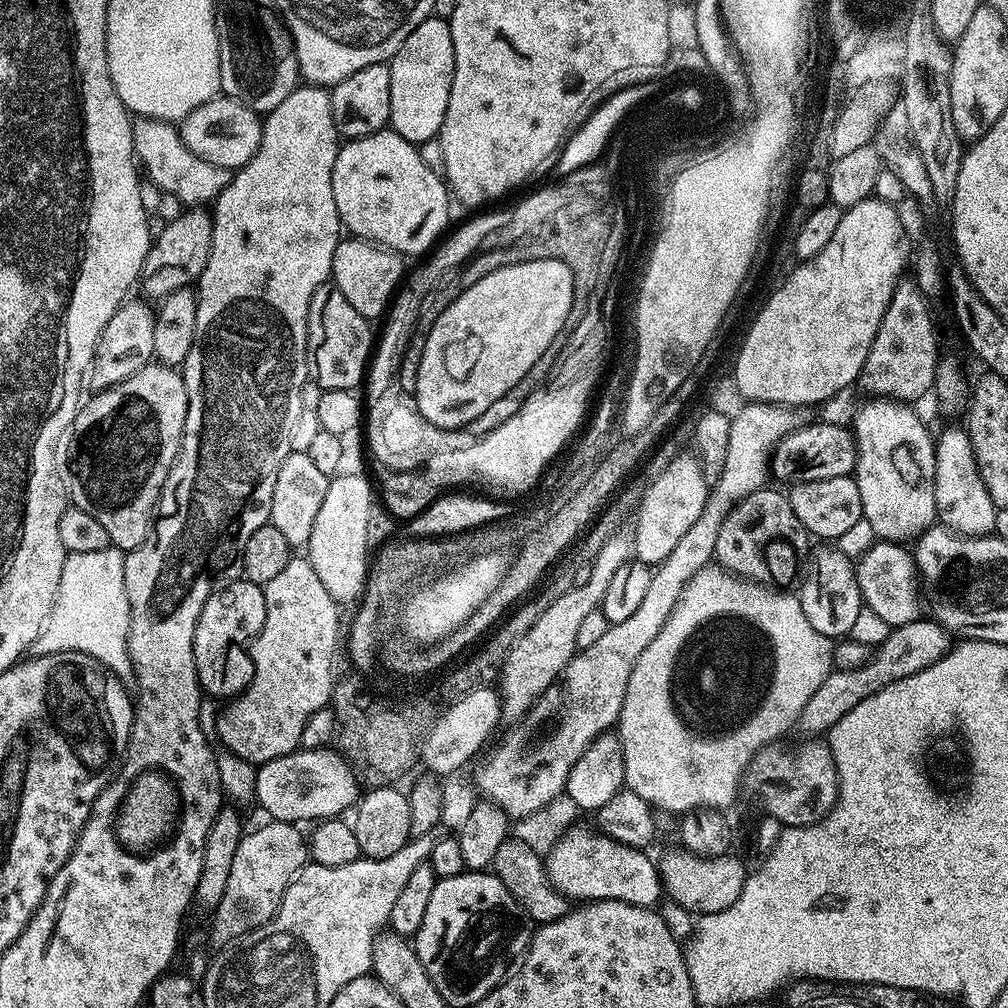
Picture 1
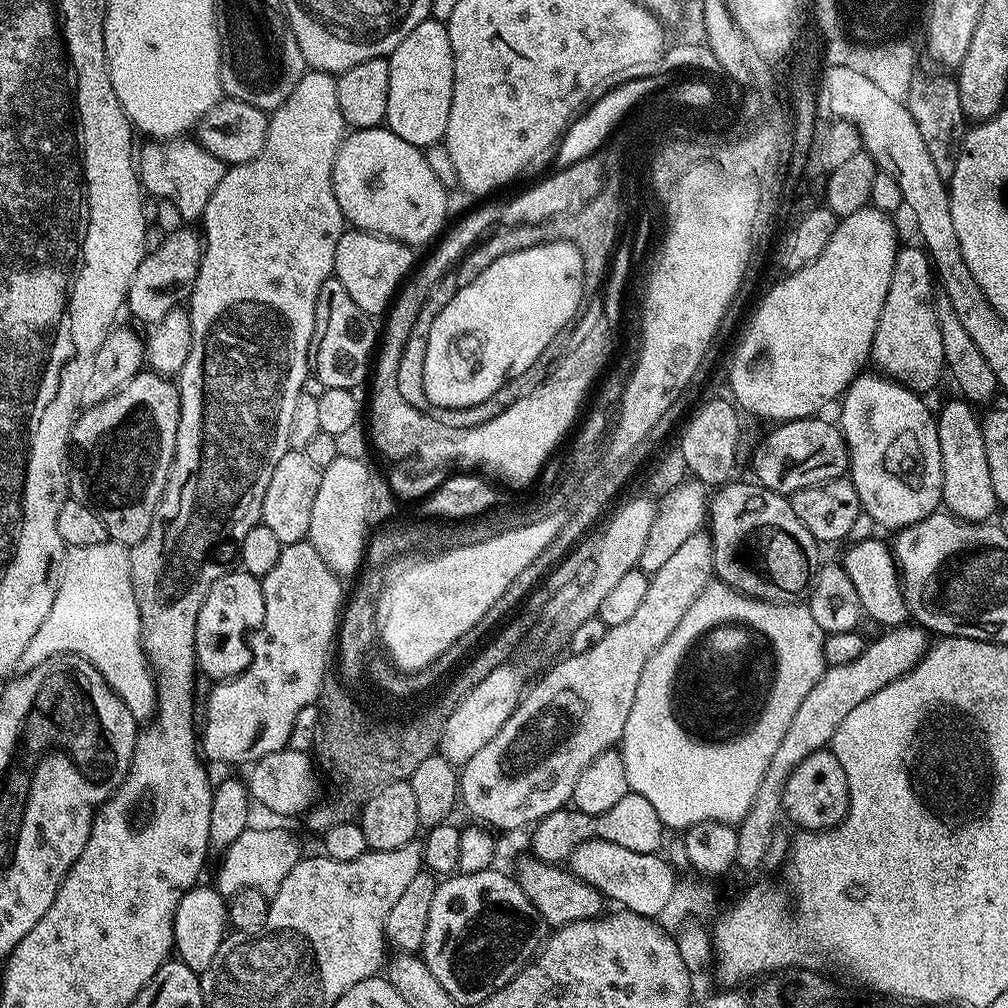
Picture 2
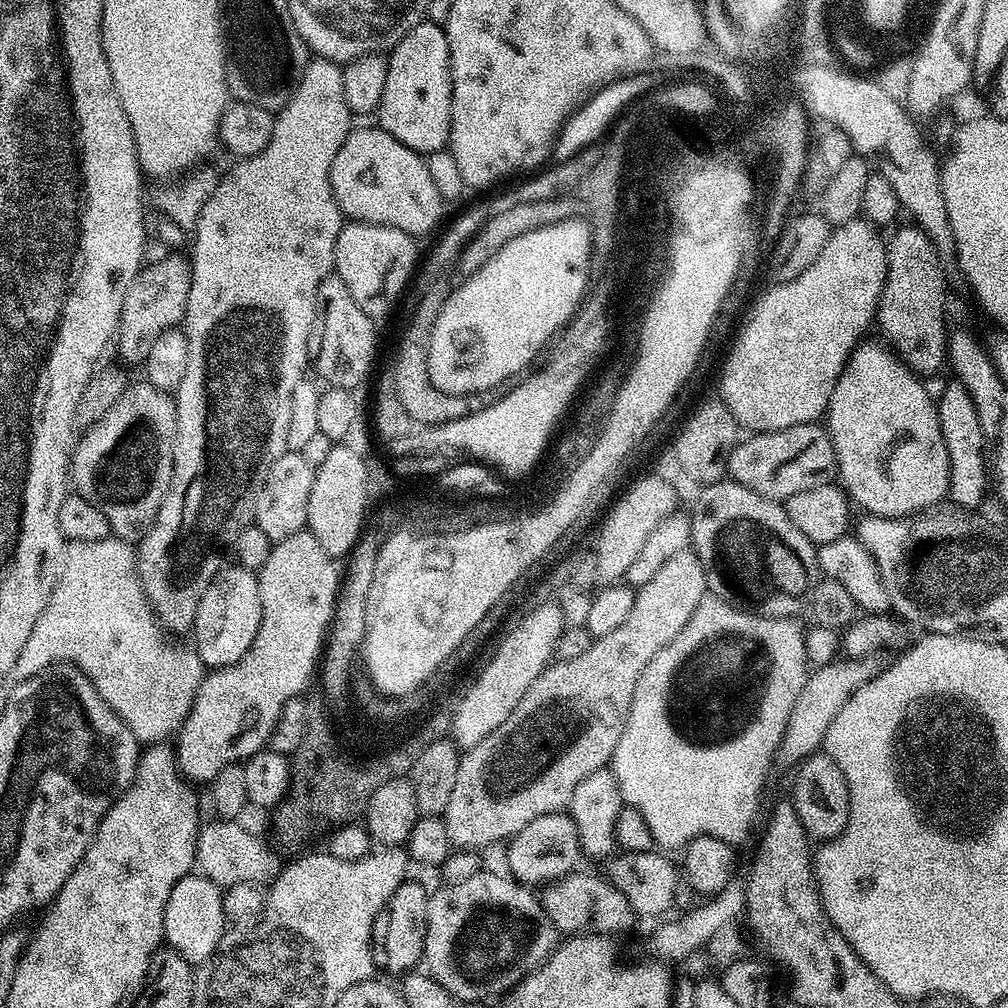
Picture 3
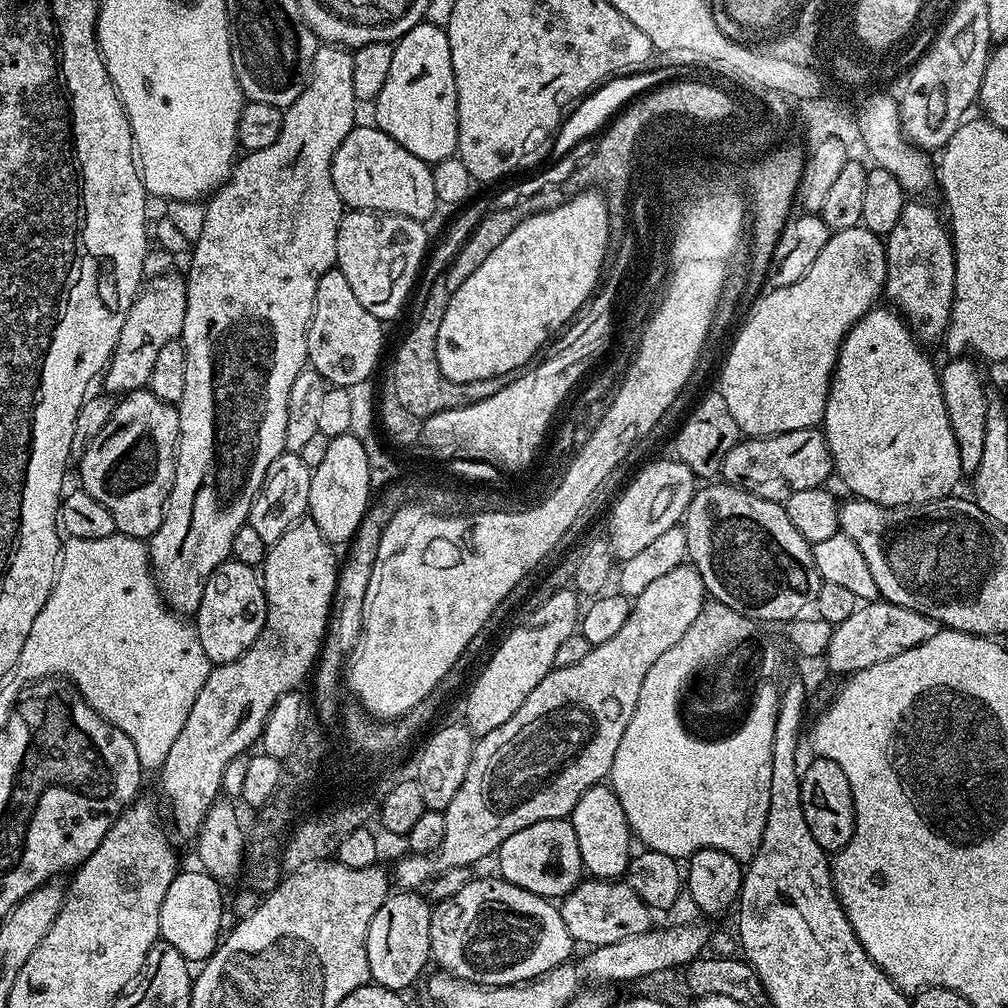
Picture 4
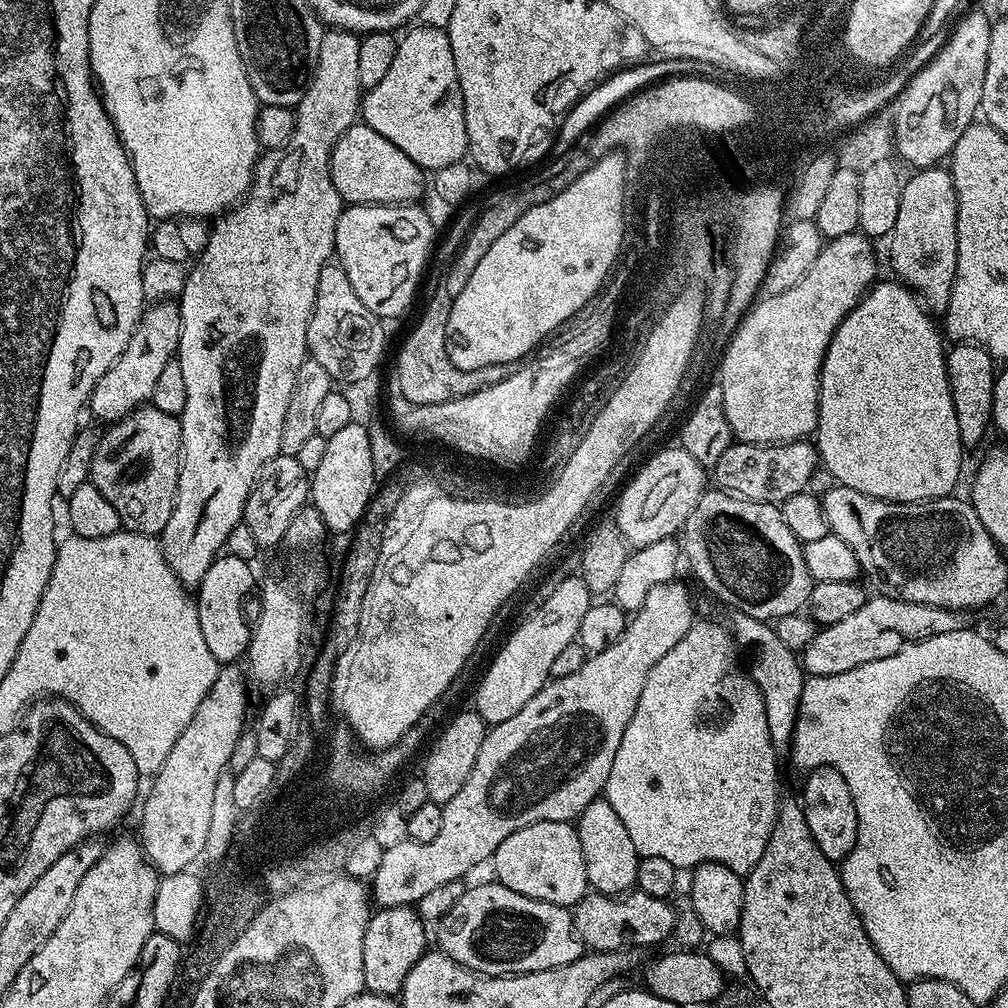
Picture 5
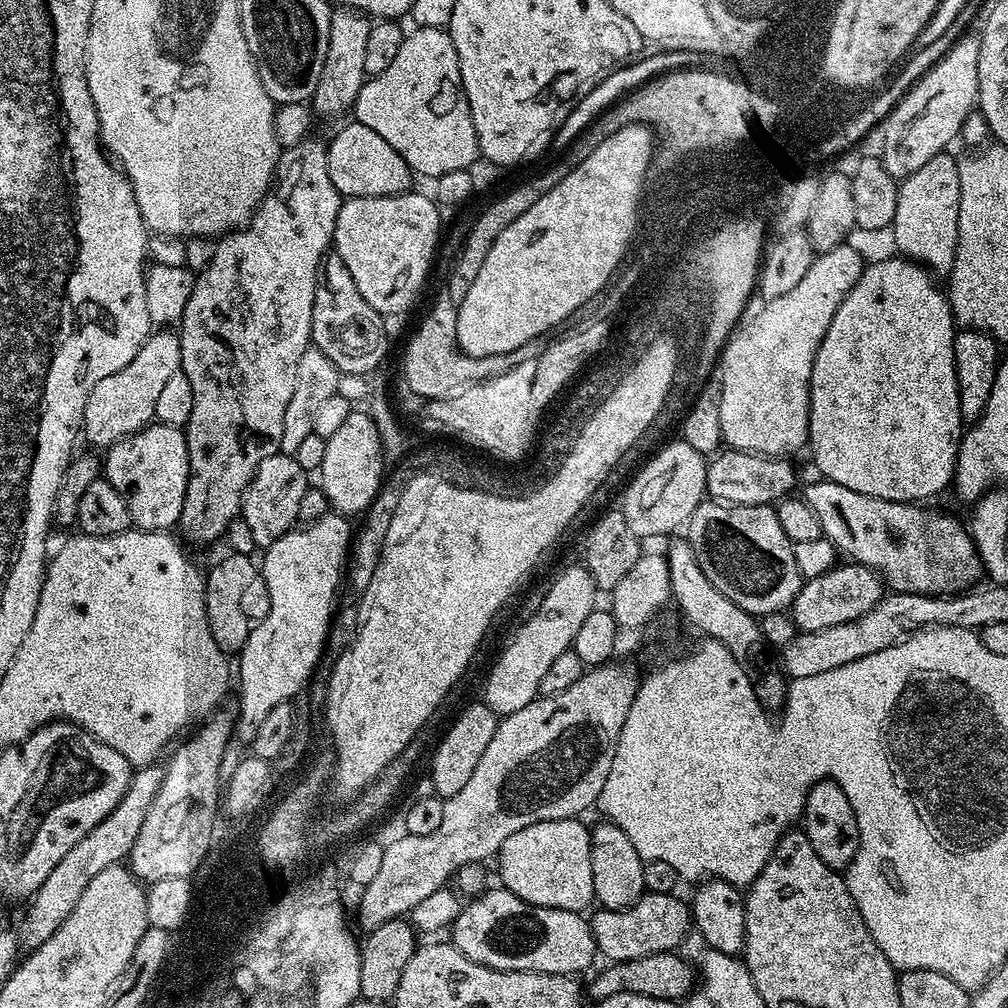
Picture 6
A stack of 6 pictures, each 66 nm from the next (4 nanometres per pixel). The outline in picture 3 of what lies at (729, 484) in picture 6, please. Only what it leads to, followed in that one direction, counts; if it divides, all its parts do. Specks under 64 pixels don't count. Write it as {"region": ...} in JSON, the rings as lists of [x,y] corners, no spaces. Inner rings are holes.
{"region":[[[819,423],[757,432],[749,437],[749,440],[741,439],[728,455],[727,475],[755,492],[757,497],[783,502],[798,494],[798,490],[810,490],[819,484],[827,484],[837,475],[836,446],[832,433]]]}

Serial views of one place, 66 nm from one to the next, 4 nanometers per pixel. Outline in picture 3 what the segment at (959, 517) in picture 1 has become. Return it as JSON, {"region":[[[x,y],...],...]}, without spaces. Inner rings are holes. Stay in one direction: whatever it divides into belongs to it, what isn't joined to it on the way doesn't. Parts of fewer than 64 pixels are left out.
{"region":[[[951,382],[945,386],[944,393],[938,396],[936,413],[948,455],[948,496],[955,507],[976,510],[984,500],[984,491],[990,488],[990,472],[984,469],[986,433],[979,424],[978,410],[963,386]]]}

